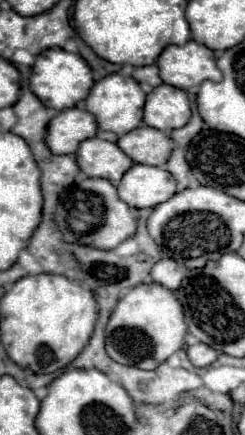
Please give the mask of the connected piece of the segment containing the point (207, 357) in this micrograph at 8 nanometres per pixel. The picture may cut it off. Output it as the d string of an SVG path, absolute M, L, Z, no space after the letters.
M196 343L196 345L188 347L188 357L190 357L192 365L208 367L218 359L218 353L214 349L210 349L206 343Z

